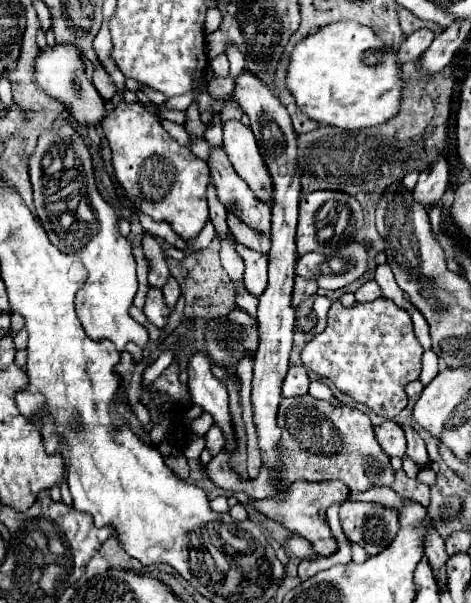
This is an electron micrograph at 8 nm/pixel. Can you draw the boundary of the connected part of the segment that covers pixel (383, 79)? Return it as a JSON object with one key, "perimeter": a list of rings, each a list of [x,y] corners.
{"perimeter":[[[338,21],[320,27],[316,33],[298,41],[286,69],[286,87],[292,93],[298,111],[320,125],[332,125],[340,129],[366,129],[384,123],[400,109],[400,65],[392,49],[386,49],[370,27],[356,21]]]}

